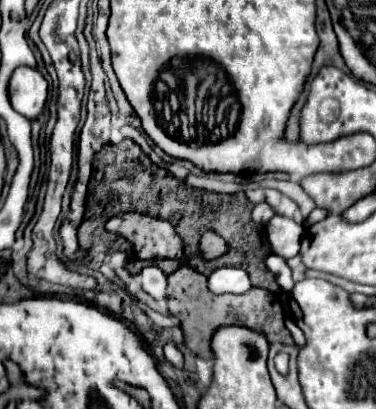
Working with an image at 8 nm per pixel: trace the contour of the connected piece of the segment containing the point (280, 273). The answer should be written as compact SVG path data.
M271 253L265 258L272 258L272 272L275 275L275 281L279 283L279 287L283 289L283 291L291 291L293 289L293 277L291 277L291 269L289 269L289 265L287 265L287 261L274 253Z

